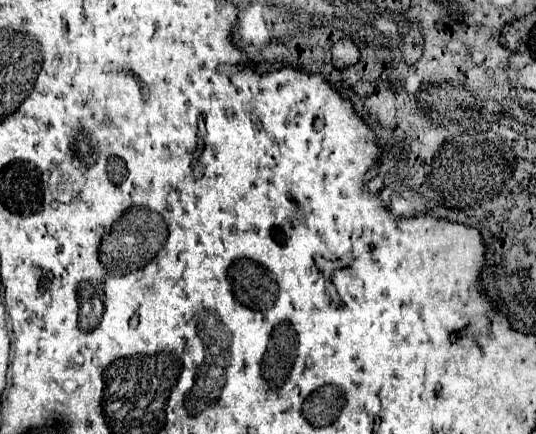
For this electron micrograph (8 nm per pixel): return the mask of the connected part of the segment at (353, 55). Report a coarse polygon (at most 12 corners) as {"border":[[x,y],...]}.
{"border":[[340,40],[332,48],[332,62],[340,68],[358,60],[352,40]]}

